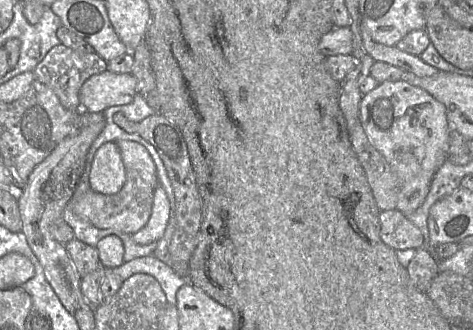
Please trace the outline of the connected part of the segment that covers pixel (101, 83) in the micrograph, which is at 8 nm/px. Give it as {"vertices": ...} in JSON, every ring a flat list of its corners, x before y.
{"vertices":[[106,69,92,75,79,91,81,111,103,113,115,105,126,105,138,94,137,80,132,73,115,73]]}

